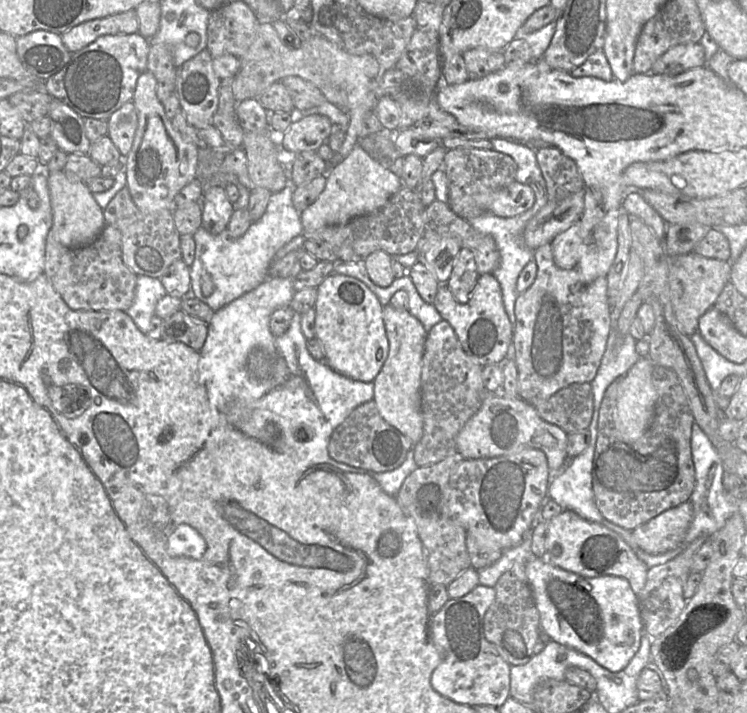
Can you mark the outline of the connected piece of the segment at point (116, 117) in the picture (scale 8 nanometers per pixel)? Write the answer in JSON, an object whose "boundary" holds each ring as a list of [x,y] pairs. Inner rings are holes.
{"boundary":[[[130,101],[116,110],[108,119],[107,136],[113,141],[122,156],[126,156],[132,148],[138,127],[138,114]]]}

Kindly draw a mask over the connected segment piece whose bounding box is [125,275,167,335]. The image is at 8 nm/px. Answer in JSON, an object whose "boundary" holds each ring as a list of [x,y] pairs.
{"boundary":[[[143,275],[137,277],[134,301],[125,312],[143,334],[147,335],[149,332],[156,306],[166,295],[167,292],[159,278]]]}

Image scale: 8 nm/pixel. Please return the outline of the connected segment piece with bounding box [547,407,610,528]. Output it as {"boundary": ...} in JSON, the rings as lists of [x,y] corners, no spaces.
{"boundary":[[[601,407],[600,409],[594,409],[592,421],[588,427],[589,443],[587,447],[581,454],[573,457],[561,473],[553,474],[547,490],[547,498],[560,505],[564,510],[574,511],[579,516],[590,522],[599,523],[609,528],[610,522],[601,515],[595,505],[592,490],[591,468],[596,451],[596,443],[600,433],[600,414]]]}

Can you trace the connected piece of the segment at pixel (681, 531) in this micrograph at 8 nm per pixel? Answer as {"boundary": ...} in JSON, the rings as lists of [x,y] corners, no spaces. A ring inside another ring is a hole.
{"boundary":[[[691,501],[668,509],[632,530],[637,550],[661,554],[676,548],[684,539],[693,519]]]}

